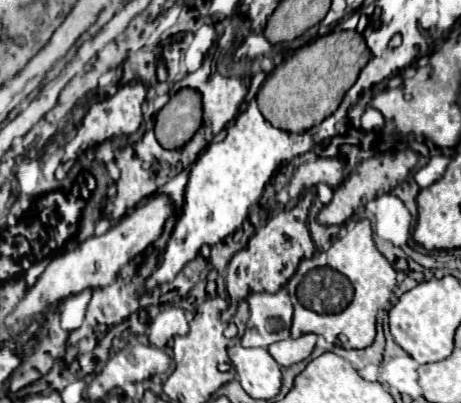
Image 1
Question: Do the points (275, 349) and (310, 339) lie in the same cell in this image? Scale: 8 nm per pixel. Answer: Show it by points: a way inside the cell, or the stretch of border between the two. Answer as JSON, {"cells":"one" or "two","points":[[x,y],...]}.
{"cells":"one","points":[[292,351]]}

